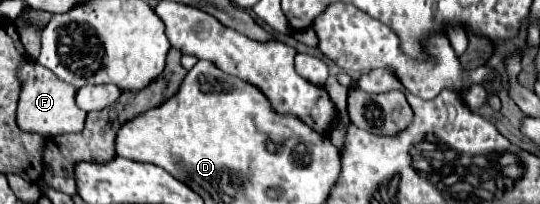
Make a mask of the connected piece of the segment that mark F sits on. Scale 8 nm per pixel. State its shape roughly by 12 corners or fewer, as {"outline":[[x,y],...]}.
{"outline":[[36,61],[20,69],[18,127],[80,133],[76,89]]}

